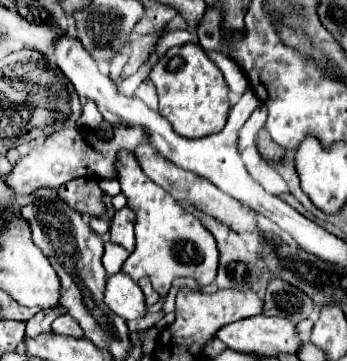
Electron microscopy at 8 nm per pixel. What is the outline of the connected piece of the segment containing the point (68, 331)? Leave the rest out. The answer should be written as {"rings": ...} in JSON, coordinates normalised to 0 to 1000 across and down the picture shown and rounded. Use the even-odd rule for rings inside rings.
{"rings":[[[196,870],[167,875],[156,886],[156,898],[150,898],[150,914],[161,914],[167,925],[184,925],[184,931],[213,931],[213,936],[236,936],[242,931],[242,920],[225,903],[225,892],[207,875],[196,875]]]}

